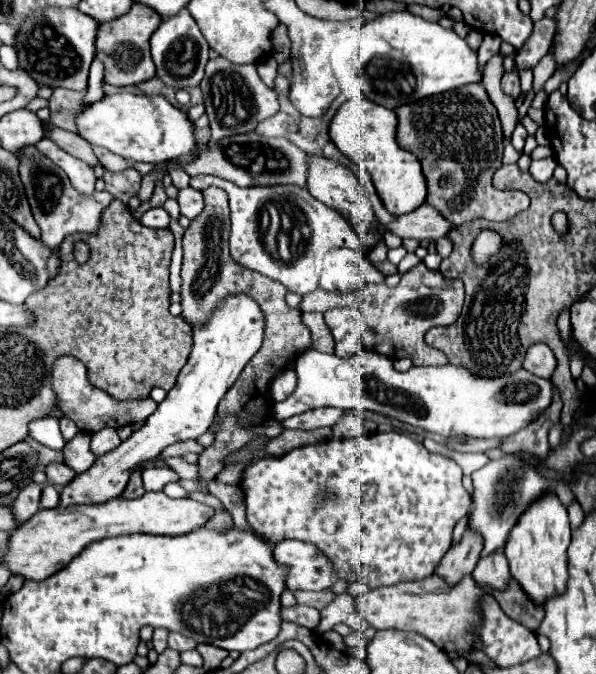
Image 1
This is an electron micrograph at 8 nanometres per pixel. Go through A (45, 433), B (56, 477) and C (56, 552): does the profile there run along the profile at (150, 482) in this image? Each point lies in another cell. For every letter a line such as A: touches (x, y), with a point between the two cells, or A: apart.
A: apart
B: apart
C: touches (153, 491)

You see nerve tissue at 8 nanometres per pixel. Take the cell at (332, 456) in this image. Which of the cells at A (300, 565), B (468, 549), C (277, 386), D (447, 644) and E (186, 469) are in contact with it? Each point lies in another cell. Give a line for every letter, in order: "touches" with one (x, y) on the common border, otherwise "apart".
A: touches (317, 548)
B: touches (441, 559)
C: apart
D: touches (401, 581)
E: apart

